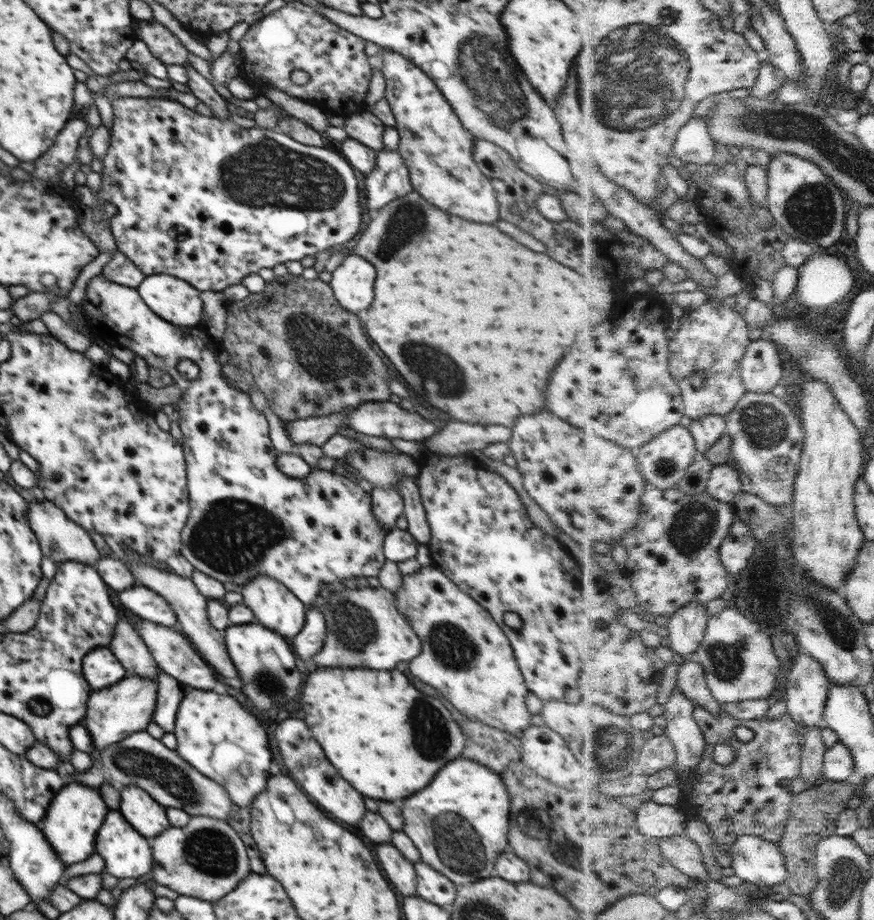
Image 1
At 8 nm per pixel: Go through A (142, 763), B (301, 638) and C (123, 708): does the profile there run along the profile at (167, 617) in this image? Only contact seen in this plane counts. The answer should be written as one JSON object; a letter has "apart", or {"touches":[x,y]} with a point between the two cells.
{"A":"apart","B":"apart","C":"apart"}

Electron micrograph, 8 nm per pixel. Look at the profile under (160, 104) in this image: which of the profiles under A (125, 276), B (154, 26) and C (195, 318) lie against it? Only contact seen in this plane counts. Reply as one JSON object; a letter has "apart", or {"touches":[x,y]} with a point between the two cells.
{"A":{"touches":[132,261]},"B":"apart","C":{"touches":[178,278]}}

